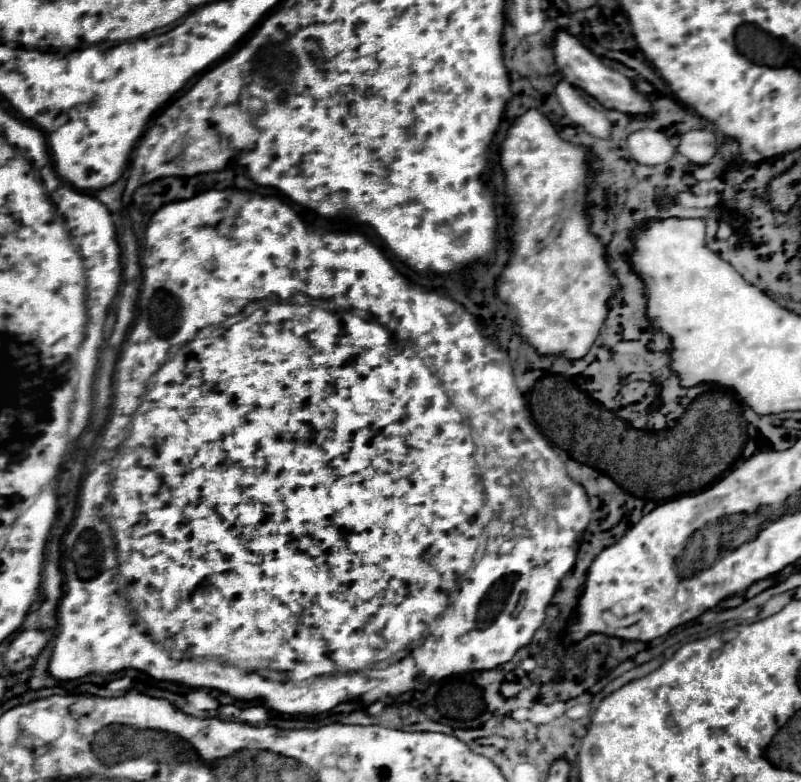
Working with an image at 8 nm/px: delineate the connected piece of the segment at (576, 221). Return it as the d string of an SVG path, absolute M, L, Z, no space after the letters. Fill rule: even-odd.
M529 109L525 115L521 115L513 127L509 129L507 133L507 139L503 143L503 151L501 151L501 167L505 169L505 183L507 183L507 197L511 201L509 209L515 213L515 231L511 233L513 237L513 259L511 263L503 269L501 273L501 279L499 279L499 287L497 287L497 293L499 297L505 301L505 303L513 303L515 305L515 315L517 315L517 321L519 321L519 327L521 327L521 333L523 337L541 353L541 355L565 355L569 359L579 359L583 357L589 347L593 345L593 341L597 339L599 335L599 329L601 329L601 323L605 323L605 315L609 315L609 295L613 295L613 291L617 291L617 287L621 287L615 271L609 271L609 263L607 263L607 247L605 243L593 235L589 231L591 227L591 217L587 213L587 201L585 201L585 179L591 177L595 171L591 167L593 163L593 155L591 155L591 149L585 147L585 145L573 145L573 143L567 143L563 141L557 131L553 129L553 125L549 123L549 119L545 115L541 115L537 109Z

